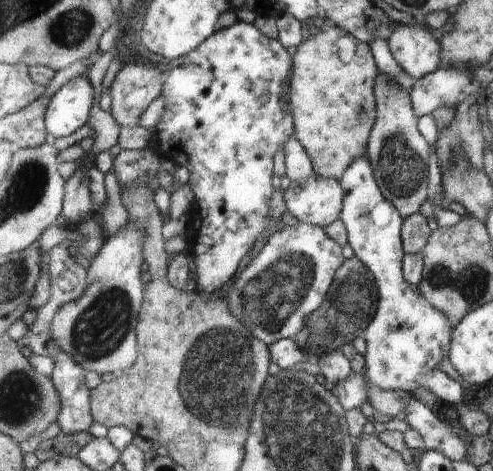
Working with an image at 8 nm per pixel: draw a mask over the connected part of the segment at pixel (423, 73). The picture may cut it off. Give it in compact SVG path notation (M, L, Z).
M399 24L387 42L395 61L415 80L429 76L442 65L440 54L443 52L443 47L429 30L423 29L423 26Z

